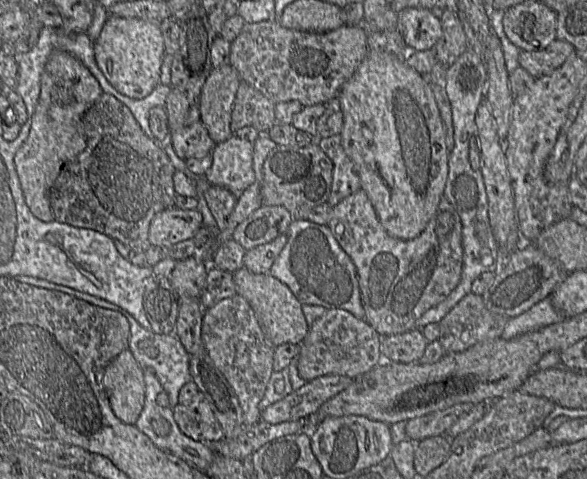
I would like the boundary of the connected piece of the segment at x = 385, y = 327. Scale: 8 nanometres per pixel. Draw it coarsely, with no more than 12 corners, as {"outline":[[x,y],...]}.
{"outline":[[362,188],[327,225],[356,267],[365,321],[412,330],[460,281],[445,196],[410,240]]}

